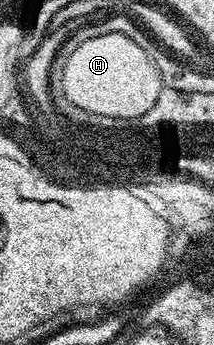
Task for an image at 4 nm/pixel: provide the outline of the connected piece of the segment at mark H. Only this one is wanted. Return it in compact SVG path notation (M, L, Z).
M107 33L104 37L82 40L63 63L64 95L80 113L89 110L106 117L136 118L154 105L162 90L159 73L147 50L130 36Z

